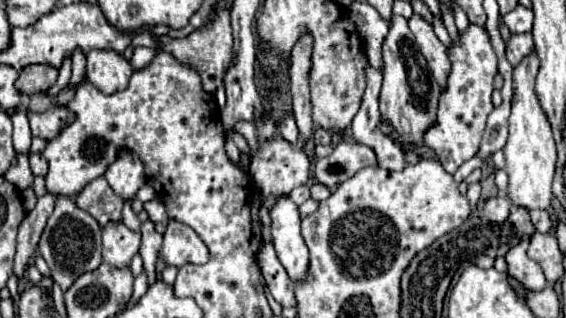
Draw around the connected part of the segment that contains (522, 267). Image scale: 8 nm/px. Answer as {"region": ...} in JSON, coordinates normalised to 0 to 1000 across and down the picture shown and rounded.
{"region":[[[922,755],[922,767],[915,767],[915,780],[901,780],[901,792],[894,799],[894,830],[898,830],[898,862],[905,874],[912,874],[926,906],[940,912],[940,918],[954,918],[961,912],[965,874],[958,868],[958,849],[951,843],[951,830],[943,830],[933,805],[933,755]]]}

